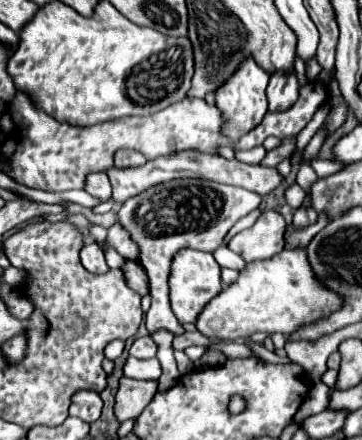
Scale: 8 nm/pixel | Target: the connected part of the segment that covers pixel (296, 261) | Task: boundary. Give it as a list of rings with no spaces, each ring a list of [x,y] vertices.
[[[283,249],[271,259],[247,263],[241,269],[239,279],[227,285],[217,297],[213,297],[205,305],[195,325],[197,331],[201,331],[205,337],[223,341],[235,341],[239,337],[245,339],[257,331],[265,331],[269,335],[279,331],[283,335],[289,335],[301,325],[313,323],[319,317],[337,311],[339,303],[339,297],[319,285],[319,281],[311,273],[305,249]]]

